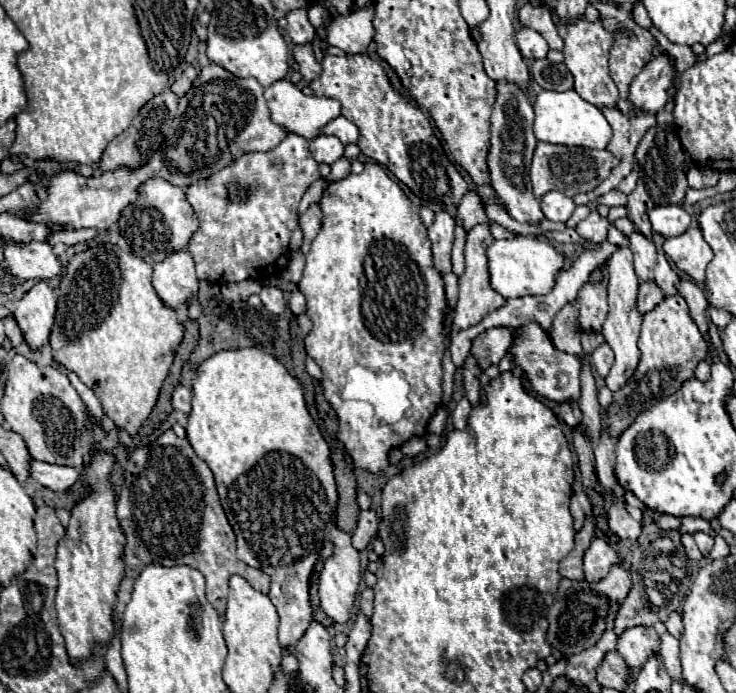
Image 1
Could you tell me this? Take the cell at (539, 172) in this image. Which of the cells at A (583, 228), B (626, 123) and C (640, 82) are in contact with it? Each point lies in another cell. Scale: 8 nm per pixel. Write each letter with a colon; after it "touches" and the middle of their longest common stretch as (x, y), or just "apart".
A: apart
B: touches (605, 179)
C: apart

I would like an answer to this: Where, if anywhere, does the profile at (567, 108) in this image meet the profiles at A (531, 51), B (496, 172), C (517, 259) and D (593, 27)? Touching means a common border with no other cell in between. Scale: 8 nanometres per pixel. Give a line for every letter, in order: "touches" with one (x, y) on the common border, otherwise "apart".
A: apart
B: touches (533, 123)
C: apart
D: touches (586, 100)

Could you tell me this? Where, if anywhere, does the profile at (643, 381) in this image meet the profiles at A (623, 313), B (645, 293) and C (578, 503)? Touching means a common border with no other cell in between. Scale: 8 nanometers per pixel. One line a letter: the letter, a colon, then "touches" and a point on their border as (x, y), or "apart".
A: touches (639, 355)
B: touches (653, 308)
C: apart

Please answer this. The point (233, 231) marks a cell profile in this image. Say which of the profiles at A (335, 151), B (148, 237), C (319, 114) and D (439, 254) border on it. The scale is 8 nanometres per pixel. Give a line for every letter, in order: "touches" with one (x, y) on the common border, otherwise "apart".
A: touches (311, 153)
B: touches (195, 216)
C: touches (299, 134)
D: apart

